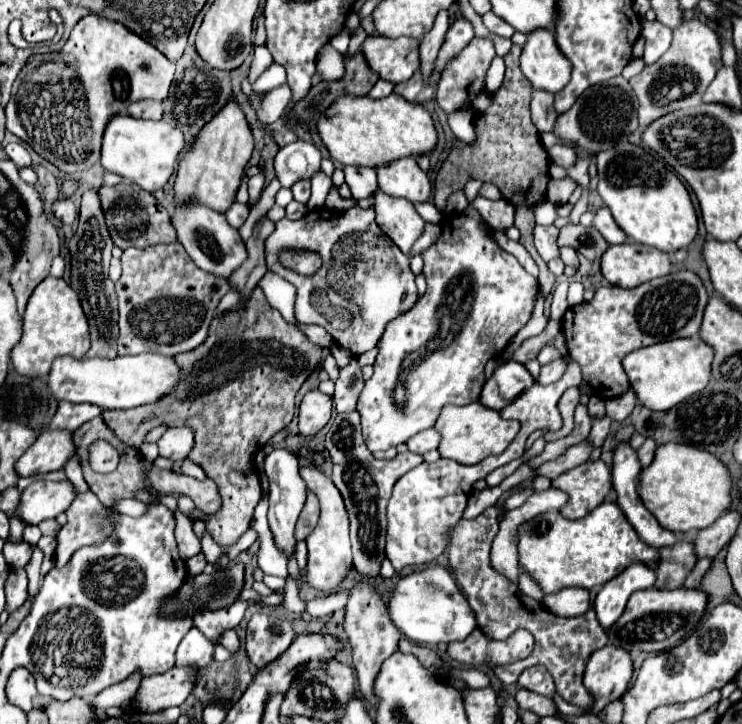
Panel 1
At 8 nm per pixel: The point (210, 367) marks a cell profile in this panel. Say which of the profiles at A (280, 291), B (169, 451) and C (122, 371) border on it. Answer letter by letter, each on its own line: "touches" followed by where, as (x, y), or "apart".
A: touches (274, 307)
B: touches (186, 426)
C: touches (159, 398)

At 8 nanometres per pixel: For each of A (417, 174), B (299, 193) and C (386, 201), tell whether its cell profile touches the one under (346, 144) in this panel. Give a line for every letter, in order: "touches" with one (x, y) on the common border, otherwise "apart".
A: touches (395, 160)
B: apart
C: apart

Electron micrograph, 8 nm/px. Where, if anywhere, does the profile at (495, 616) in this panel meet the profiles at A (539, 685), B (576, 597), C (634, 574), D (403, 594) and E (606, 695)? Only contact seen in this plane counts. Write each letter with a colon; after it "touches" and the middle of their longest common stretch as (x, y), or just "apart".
A: touches (545, 669)
B: touches (560, 615)
C: touches (598, 619)
D: touches (464, 594)
E: touches (583, 674)

